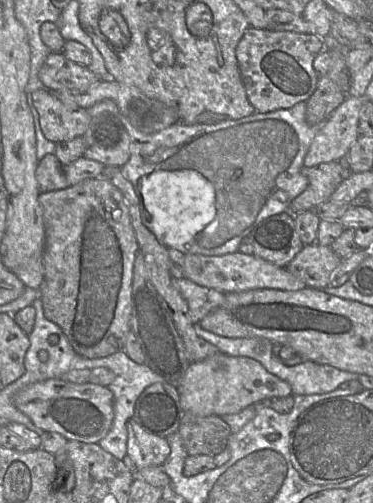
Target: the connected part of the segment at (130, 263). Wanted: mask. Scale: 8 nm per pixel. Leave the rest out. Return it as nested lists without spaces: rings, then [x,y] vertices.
[[[98,177],[85,179],[75,185],[69,185],[65,189],[42,192],[39,194],[38,201],[41,206],[45,227],[45,244],[42,255],[44,278],[38,290],[38,296],[42,301],[45,318],[62,329],[75,353],[84,358],[103,358],[123,350],[124,338],[127,332],[130,331],[133,268],[136,255],[139,252],[139,246],[134,229],[131,225],[129,207],[122,193],[110,181],[103,177]]]

